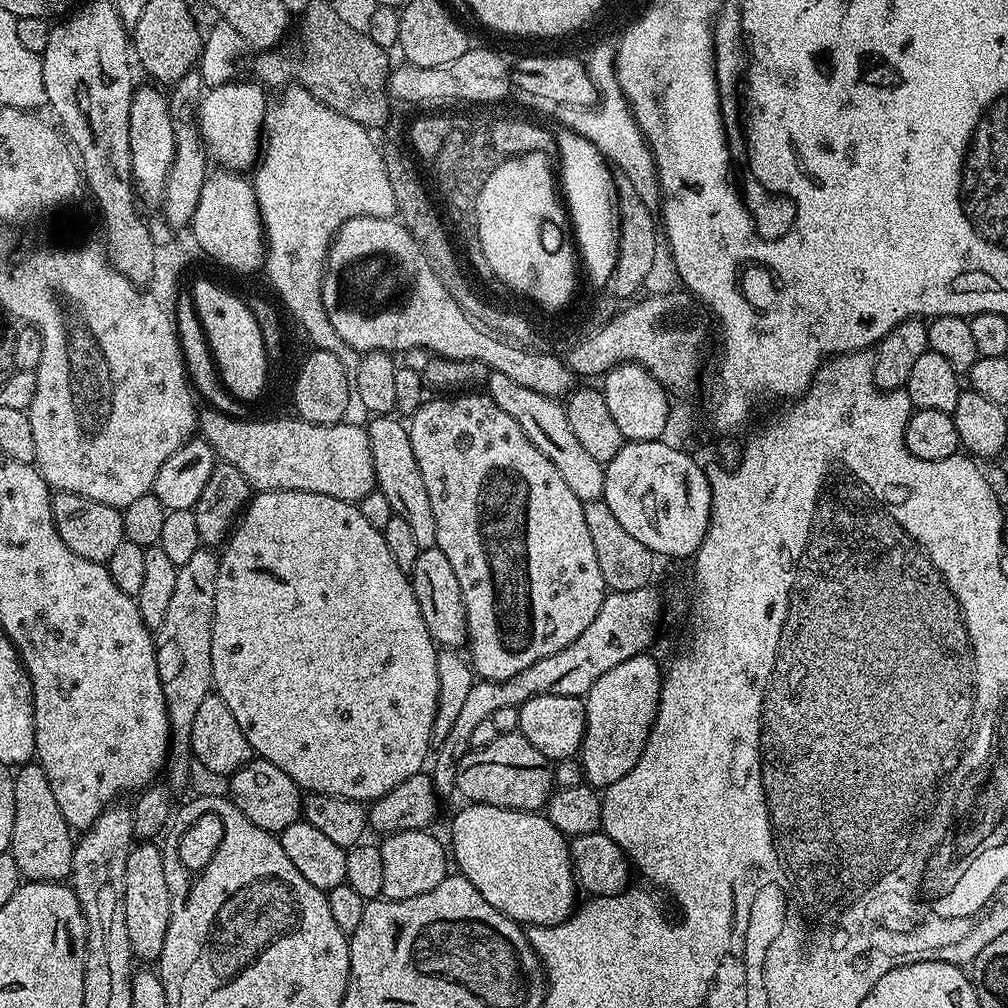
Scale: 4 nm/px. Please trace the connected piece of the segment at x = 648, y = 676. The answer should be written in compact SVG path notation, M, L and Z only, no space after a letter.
M652 654L626 658L622 666L606 670L583 697L586 710L584 741L580 744L578 759L585 781L596 790L609 788L618 778L626 778L638 762L648 741L656 711L660 709L662 668L656 665Z

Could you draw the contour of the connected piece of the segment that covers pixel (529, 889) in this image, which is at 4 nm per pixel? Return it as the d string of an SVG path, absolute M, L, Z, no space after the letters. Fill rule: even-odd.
M489 804L463 805L465 808L452 820L452 846L450 856L458 867L459 875L465 876L482 894L494 910L506 914L521 926L546 926L557 924L572 915L577 907L576 892L578 885L576 875L572 872L572 850L569 837L558 831L540 812L523 812L510 810L502 806Z

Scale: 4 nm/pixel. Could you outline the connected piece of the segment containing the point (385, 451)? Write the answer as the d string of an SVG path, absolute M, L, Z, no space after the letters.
M395 415L376 416L367 421L370 438L370 454L374 454L376 487L386 496L393 513L410 525L410 531L420 549L436 547L434 510L430 510L430 494L426 494L426 482L422 482L422 470L418 470L418 458L414 458L414 446L410 446L410 434L405 421Z

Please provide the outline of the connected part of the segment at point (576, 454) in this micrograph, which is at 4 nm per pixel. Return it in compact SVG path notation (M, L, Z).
M492 372L486 381L486 394L518 426L522 426L522 434L554 462L554 470L562 474L566 481L566 486L570 486L574 498L582 502L594 502L604 499L604 465L595 460L585 448L580 445L578 438L574 434L574 429L570 426L570 418L566 418L564 413L565 405L559 399L538 394L538 390L530 390L530 386L522 386L519 382L514 382L514 378L506 378L506 374Z

